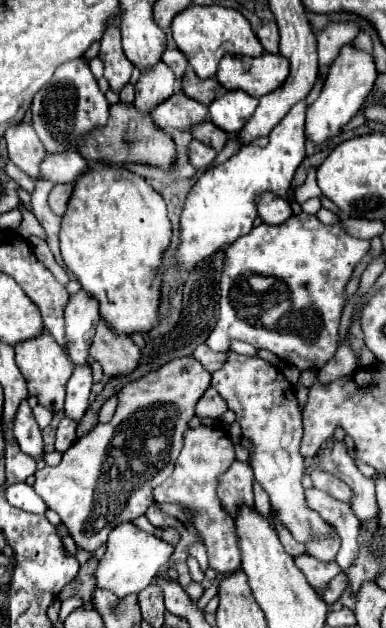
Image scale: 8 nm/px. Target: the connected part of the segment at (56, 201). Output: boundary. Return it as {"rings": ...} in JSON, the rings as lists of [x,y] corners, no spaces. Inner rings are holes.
{"rings":[[[56,184],[48,196],[48,206],[54,214],[62,216],[64,210],[66,210],[66,204],[68,204],[68,198],[70,198],[70,192],[72,192],[72,184]]]}

